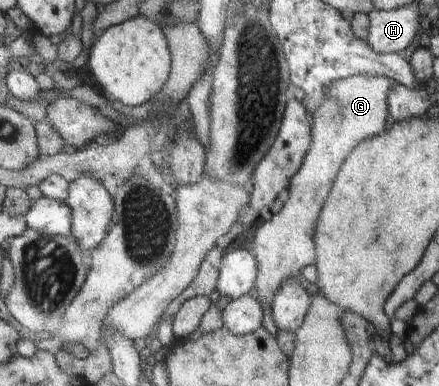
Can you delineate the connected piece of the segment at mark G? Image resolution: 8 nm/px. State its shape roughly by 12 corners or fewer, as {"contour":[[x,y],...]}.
{"contour":[[395,79],[333,83],[283,209],[259,227],[256,288],[273,307],[316,265],[323,209],[349,157],[386,133]]}

